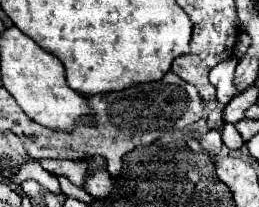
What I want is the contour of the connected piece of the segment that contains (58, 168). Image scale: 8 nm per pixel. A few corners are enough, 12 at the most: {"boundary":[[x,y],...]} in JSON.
{"boundary":[[40,161],[52,175],[66,175],[82,187],[86,161]]}

